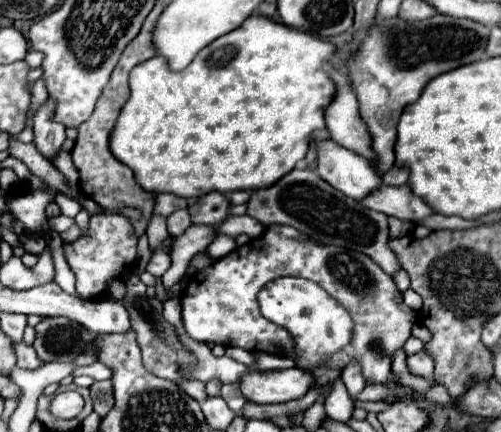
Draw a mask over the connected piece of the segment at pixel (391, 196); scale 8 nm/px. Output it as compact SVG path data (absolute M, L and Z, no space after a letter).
M380 185L374 193L366 195L360 203L372 211L380 211L384 215L394 215L398 219L408 219L412 223L434 213L420 197L416 197L410 191L408 185L402 185L402 187Z

